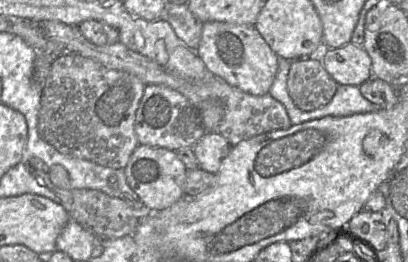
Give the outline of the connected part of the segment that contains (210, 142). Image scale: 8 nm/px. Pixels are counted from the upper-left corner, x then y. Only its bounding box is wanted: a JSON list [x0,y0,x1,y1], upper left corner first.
[193,132,231,174]

